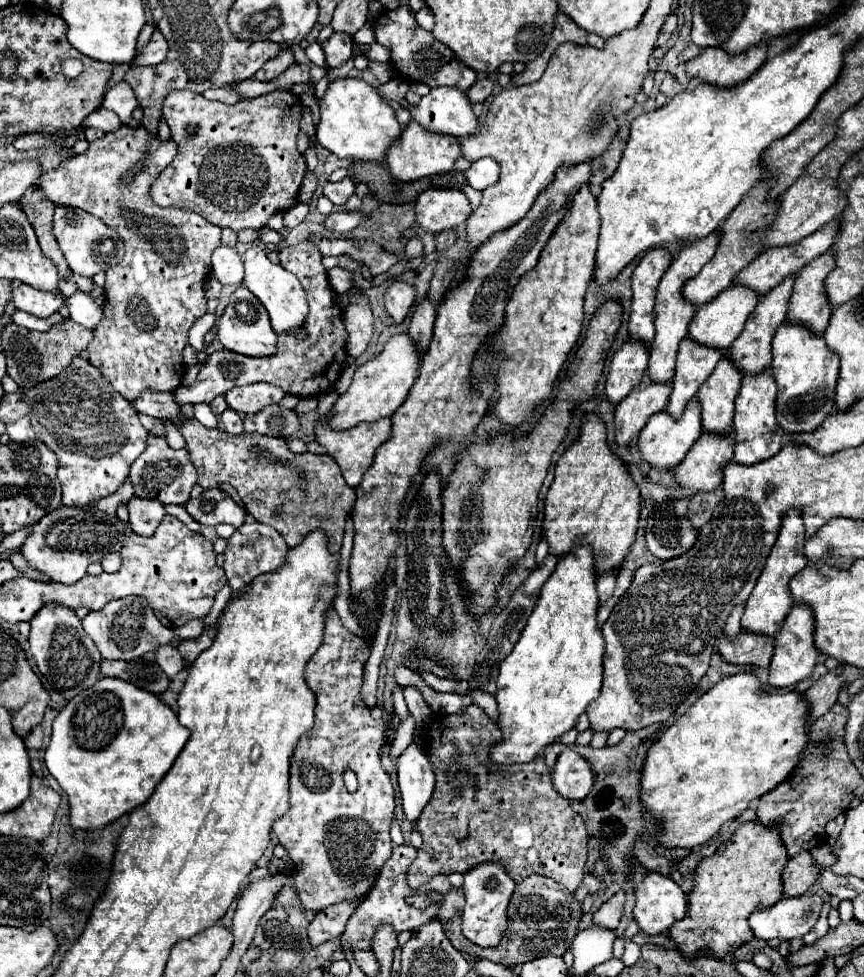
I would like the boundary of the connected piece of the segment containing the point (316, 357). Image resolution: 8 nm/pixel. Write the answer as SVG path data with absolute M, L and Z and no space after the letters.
M297 243L293 247L285 247L279 251L281 265L295 273L301 281L307 301L309 301L309 315L303 323L305 339L297 339L295 335L283 331L277 333L277 351L269 357L247 357L241 353L233 353L227 349L213 351L205 365L201 367L197 379L189 387L179 387L175 391L175 399L185 403L211 403L213 397L227 393L229 389L237 385L251 385L251 383L271 383L283 389L285 395L299 395L299 397L315 397L323 393L331 393L335 389L335 383L345 367L347 359L347 341L349 331L343 325L343 311L337 305L335 291L329 285L327 269L323 267L321 251L313 243Z

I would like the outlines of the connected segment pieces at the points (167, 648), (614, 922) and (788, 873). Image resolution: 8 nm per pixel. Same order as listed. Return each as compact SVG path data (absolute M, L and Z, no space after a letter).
M163 645L163 649L157 649L157 663L169 679L175 679L185 669L181 653L171 645Z
M623 891L615 893L615 897L611 897L593 913L593 925L605 927L605 929L617 929L619 919L623 915L623 903L625 903L625 893Z
M809 851L797 853L789 859L783 869L783 893L789 897L799 897L811 891L813 883L821 877L821 869L813 863Z

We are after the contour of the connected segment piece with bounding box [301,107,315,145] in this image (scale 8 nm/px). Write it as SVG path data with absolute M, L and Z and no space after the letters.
M305 107L305 115L303 115L303 119L301 119L301 131L305 131L305 133L309 135L309 143L315 145L315 125L313 125L313 121L311 121L311 111L309 111L309 107Z

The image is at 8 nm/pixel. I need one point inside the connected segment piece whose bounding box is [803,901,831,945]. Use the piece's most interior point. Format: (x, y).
(821, 927)

